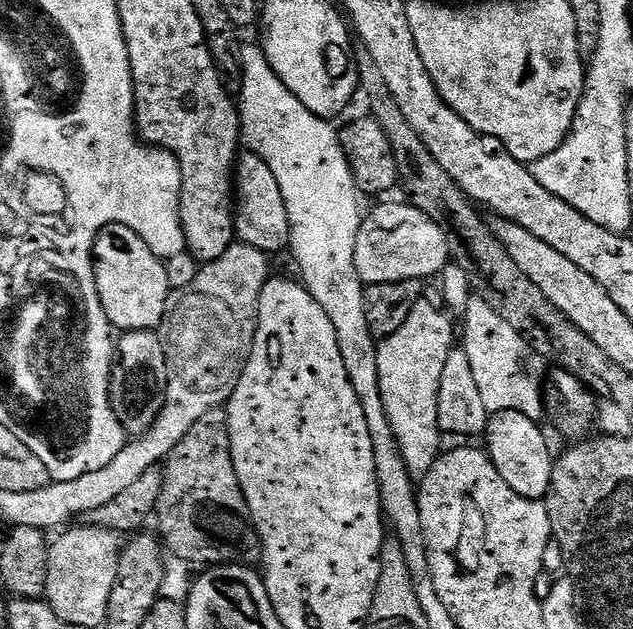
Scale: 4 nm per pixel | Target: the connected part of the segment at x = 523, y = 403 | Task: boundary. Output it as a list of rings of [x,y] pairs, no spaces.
[[[472,299],[467,304],[467,312],[462,321],[461,349],[468,355],[474,380],[488,412],[492,415],[503,409],[512,409],[523,412],[529,419],[538,422],[545,413],[545,397],[541,392],[541,385],[519,366],[519,361],[527,357],[527,345],[523,342],[524,334],[515,330],[505,319],[501,319],[499,313],[494,313],[484,301],[478,299]]]

